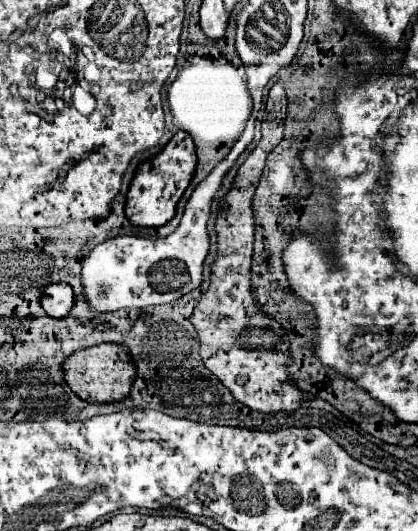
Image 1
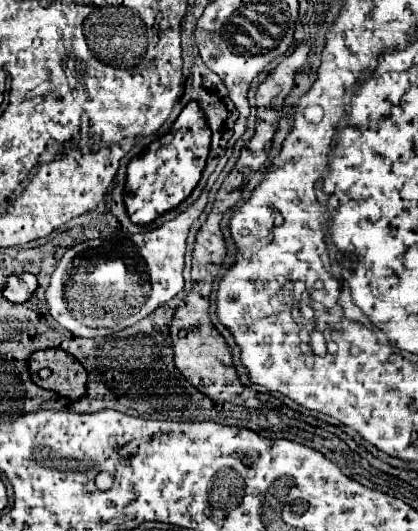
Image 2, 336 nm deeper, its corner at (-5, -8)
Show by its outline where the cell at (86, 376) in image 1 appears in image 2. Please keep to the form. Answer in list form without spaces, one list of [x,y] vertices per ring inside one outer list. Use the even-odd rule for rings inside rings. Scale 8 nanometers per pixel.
[[[43,349],[35,351],[29,359],[29,369],[51,369],[51,375],[41,381],[33,381],[35,385],[53,391],[61,397],[67,397],[71,401],[77,401],[85,395],[85,383],[87,383],[87,371],[81,367],[75,357],[65,353],[63,349]]]

